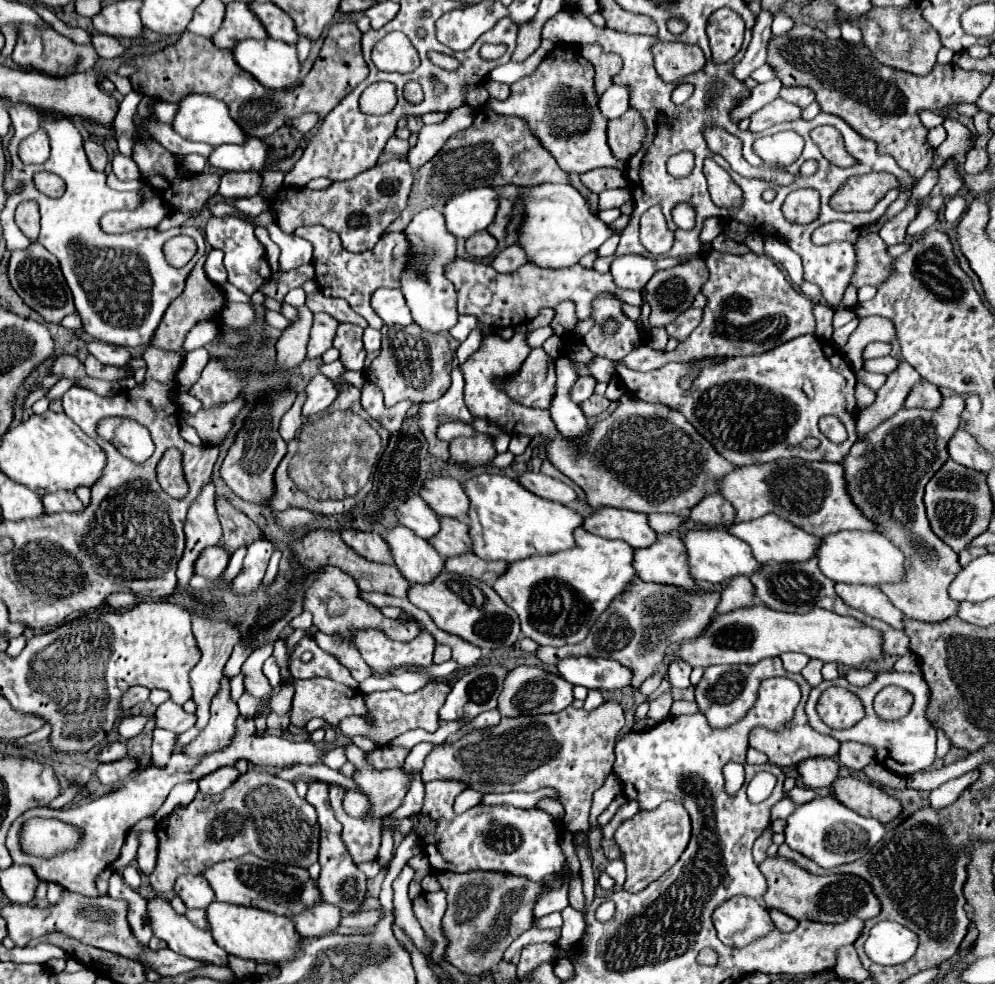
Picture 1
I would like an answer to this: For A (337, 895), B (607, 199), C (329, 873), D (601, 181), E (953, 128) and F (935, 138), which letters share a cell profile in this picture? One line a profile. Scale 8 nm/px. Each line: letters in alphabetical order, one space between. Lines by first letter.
A C
B
D
E
F

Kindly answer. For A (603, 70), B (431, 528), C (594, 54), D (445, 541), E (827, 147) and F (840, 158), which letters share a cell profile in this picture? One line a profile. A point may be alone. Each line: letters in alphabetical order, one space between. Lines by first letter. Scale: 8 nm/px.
A C
B
D
E F

